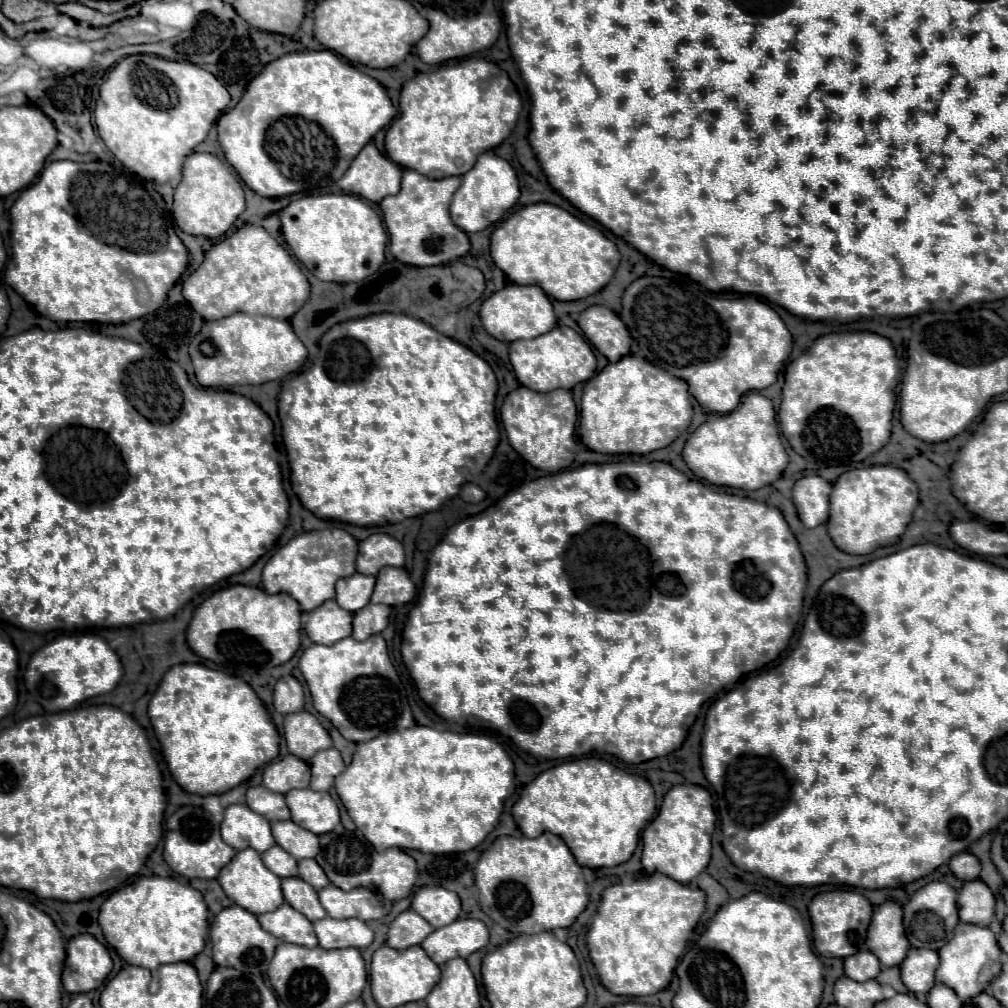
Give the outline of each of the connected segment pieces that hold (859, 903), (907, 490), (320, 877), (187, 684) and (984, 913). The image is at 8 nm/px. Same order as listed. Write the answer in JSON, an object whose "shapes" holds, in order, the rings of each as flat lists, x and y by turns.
{"shapes":[[[831,890,817,894,809,904,809,916,813,924,813,944,817,954,847,958,859,952,865,944,865,932,871,920,873,906,871,902,851,890]],[[869,466,869,468,855,468,837,478,831,492,831,518,827,522,829,536,833,538,835,546,847,554,869,554,875,548,893,544,911,522,913,510,919,504,917,484,907,476,905,470,895,466]],[[299,860,299,878,305,880,307,884,311,884,315,890,329,886,329,880,327,880,323,868,319,868,319,864,315,860]],[[177,664,161,680,157,692,149,702,149,718,153,730,163,746,169,772,175,782,191,794,223,794,241,782,249,780,257,768,269,764,279,756,279,732,267,712,265,704,253,688,239,676,207,668,203,664]],[[969,880,963,882,957,906,963,922,987,926,995,914,995,896,983,880]]]}

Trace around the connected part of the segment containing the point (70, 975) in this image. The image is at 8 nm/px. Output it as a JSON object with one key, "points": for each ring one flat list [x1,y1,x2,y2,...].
{"points":[[79,934,69,940,63,968,63,986,67,992,91,992,105,984,111,970,109,950,91,934]]}

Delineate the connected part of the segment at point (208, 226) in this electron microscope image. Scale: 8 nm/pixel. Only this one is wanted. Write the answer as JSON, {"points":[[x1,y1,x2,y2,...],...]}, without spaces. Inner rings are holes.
{"points":[[197,152,185,160,183,180,175,188,175,202,173,202,175,222,185,234,219,238,235,224,237,216,243,210,245,210,245,192,229,164,221,162,213,154,197,154]]}

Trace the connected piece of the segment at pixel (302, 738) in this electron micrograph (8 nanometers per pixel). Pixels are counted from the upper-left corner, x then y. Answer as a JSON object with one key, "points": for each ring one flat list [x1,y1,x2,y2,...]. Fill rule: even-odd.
{"points":[[295,712,285,716,285,742,289,752,301,760,311,760,315,752,331,748,331,736,311,712]]}

